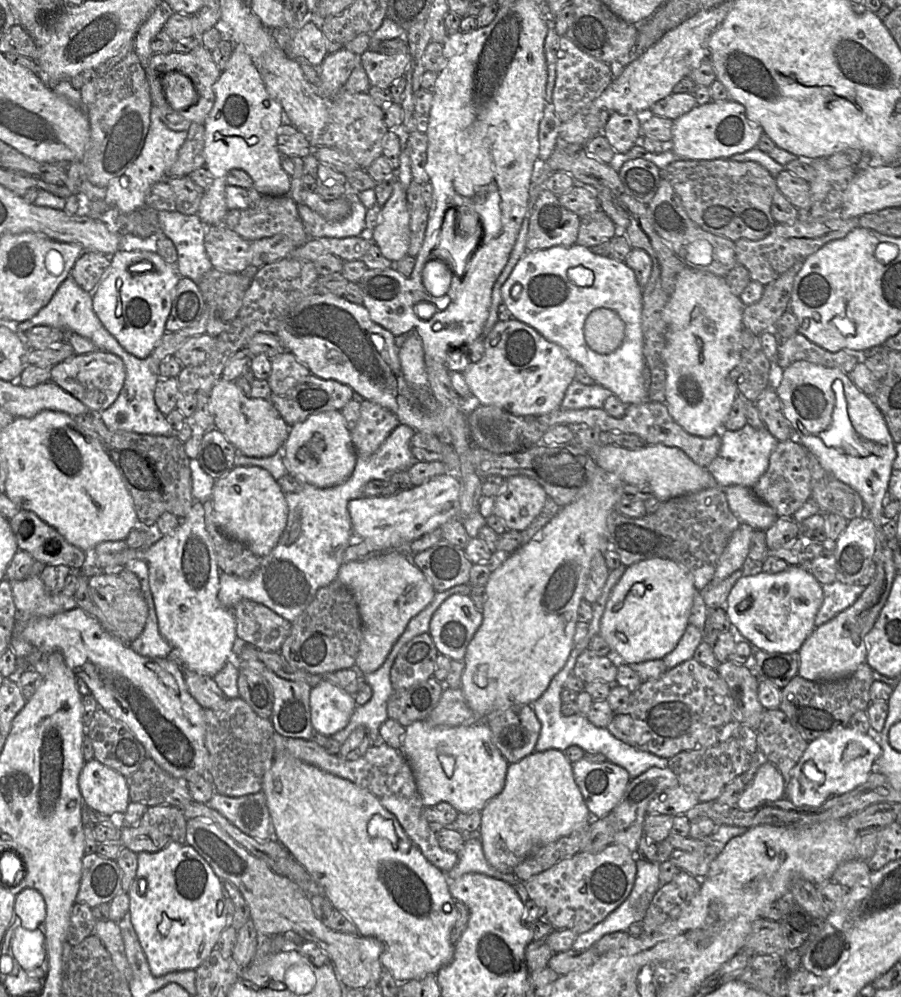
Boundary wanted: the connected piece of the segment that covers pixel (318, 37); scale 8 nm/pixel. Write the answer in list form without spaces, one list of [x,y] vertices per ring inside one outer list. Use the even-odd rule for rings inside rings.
[[[309,20],[293,35],[290,56],[303,56],[311,65],[319,67],[327,54],[320,21]]]

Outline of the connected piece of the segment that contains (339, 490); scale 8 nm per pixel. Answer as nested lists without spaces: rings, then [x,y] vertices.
[[[399,424],[374,454],[357,456],[353,473],[338,485],[318,488],[304,481],[300,492],[285,493],[288,516],[280,540],[267,556],[261,557],[253,576],[242,578],[219,574],[220,603],[233,609],[238,602],[248,599],[266,606],[292,624],[318,589],[337,578],[344,551],[354,539],[348,502],[363,497],[363,488],[368,481],[389,481],[394,473],[407,470],[416,462],[410,449],[415,432],[411,427]]]

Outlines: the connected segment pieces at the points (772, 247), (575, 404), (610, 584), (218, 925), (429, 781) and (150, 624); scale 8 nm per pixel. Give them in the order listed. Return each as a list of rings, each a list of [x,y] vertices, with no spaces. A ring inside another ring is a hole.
[[[840,209],[811,222],[796,220],[790,224],[776,223],[772,231],[763,239],[752,241],[741,238],[734,242],[737,263],[748,270],[751,281],[757,281],[766,286],[793,265],[801,264],[825,244],[844,238],[857,227],[859,227],[858,218],[842,218]]]
[[[574,379],[568,386],[561,407],[566,409],[603,408],[607,397],[613,393],[600,384],[585,385]]]
[[[621,564],[618,568],[610,570],[607,581],[602,589],[598,599],[592,604],[592,619],[588,624],[588,633],[575,647],[573,647],[565,665],[553,677],[546,691],[535,700],[531,707],[533,708],[538,720],[541,723],[541,731],[535,746],[535,752],[543,752],[549,749],[563,751],[572,745],[581,747],[585,752],[598,752],[606,756],[607,761],[619,765],[627,770],[631,779],[638,777],[651,767],[666,768],[669,759],[657,756],[647,751],[642,751],[619,740],[604,727],[596,727],[585,715],[575,714],[564,716],[561,713],[561,692],[564,689],[564,683],[567,676],[572,674],[578,656],[588,649],[590,640],[600,632],[600,621],[604,613],[608,598],[625,573],[627,566]]]
[[[171,842],[158,852],[139,853],[137,872],[127,894],[131,922],[155,977],[196,970],[229,925],[222,880],[186,843]]]
[[[426,720],[416,721],[406,728],[402,752],[409,762],[425,807],[448,802],[459,813],[482,811],[486,804],[504,788],[509,763],[493,741],[491,729],[484,721],[469,726],[432,726]]]
[[[148,608],[148,617],[142,633],[128,646],[144,657],[167,658],[173,647],[161,636],[155,608]]]

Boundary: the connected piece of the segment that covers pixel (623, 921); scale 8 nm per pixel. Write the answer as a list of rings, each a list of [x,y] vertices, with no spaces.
[[[636,859],[637,873],[631,893],[604,920],[587,932],[579,934],[571,949],[583,951],[592,947],[602,936],[627,931],[633,924],[640,924],[659,890],[660,863]]]

